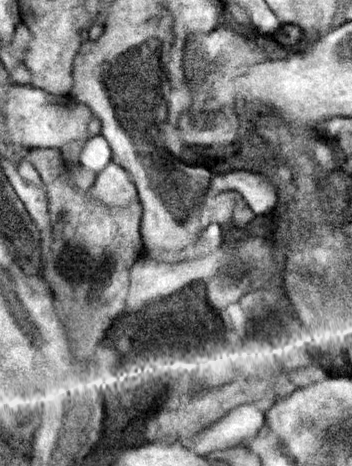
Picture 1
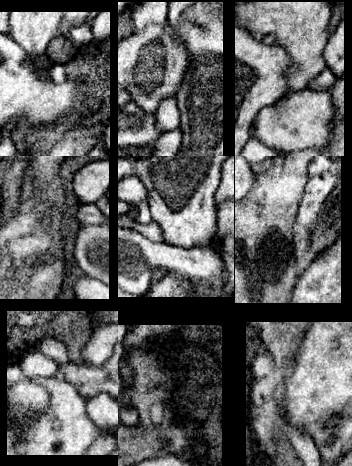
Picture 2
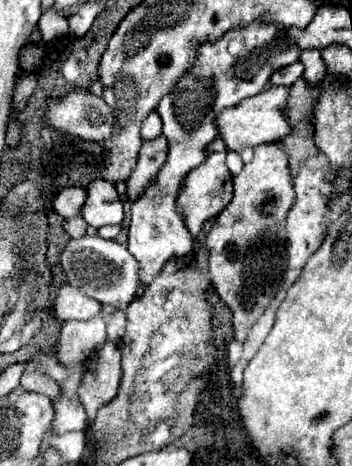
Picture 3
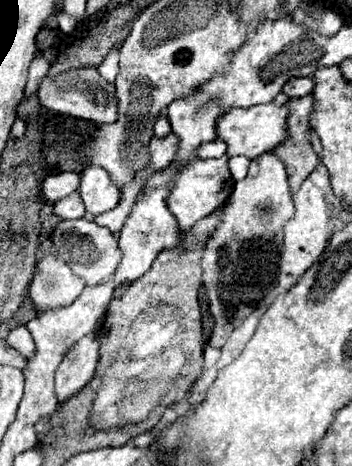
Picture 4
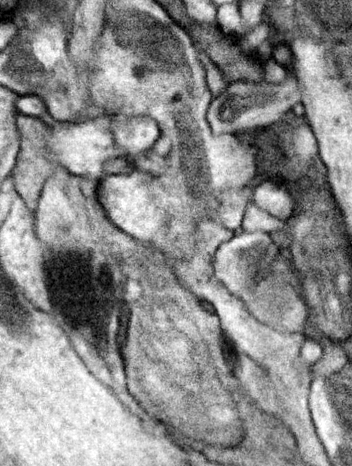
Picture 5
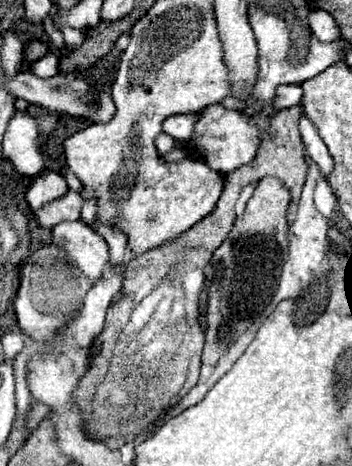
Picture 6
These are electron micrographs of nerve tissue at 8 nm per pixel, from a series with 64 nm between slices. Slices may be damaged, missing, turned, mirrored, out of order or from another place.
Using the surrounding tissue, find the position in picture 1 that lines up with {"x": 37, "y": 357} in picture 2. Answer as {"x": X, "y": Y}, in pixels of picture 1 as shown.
{"x": 313, "y": 370}

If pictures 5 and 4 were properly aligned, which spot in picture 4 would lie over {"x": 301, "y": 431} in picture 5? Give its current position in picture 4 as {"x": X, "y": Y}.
{"x": 29, "y": 416}

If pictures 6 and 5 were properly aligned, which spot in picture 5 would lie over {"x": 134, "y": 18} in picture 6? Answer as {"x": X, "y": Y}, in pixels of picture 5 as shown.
{"x": 185, "y": 27}

